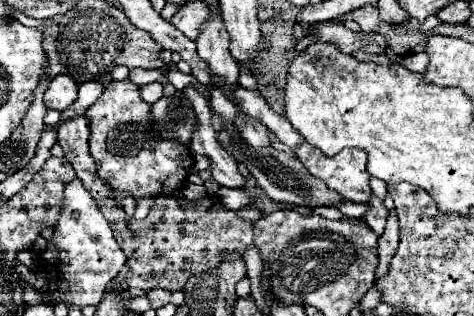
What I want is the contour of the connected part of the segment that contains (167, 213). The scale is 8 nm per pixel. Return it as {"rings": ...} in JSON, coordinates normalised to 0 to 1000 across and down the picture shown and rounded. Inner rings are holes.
{"rings":[[[169,367],[135,386],[122,405],[122,456],[131,462],[143,513],[156,525],[160,557],[177,576],[177,595],[203,633],[203,652],[219,690],[228,690],[245,766],[270,816],[253,867],[228,899],[232,924],[253,924],[253,937],[270,949],[304,937],[329,905],[363,924],[388,918],[401,873],[460,848],[477,804],[515,810],[519,785],[536,778],[532,696],[515,696],[494,665],[481,665],[456,614],[439,614],[418,639],[388,633],[388,652],[363,620],[333,620],[304,696],[291,699],[283,696],[283,684],[270,684],[257,652],[249,652],[241,601],[203,551],[203,513],[186,475],[186,424],[190,386],[181,367]]]}

